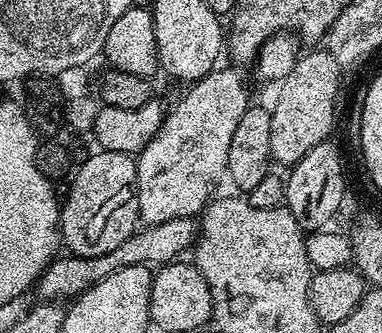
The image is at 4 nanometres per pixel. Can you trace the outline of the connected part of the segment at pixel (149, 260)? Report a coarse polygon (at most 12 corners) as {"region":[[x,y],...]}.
{"region":[[196,219],[142,227],[102,256],[54,258],[40,299],[76,298],[115,270],[164,266],[188,253]]}

